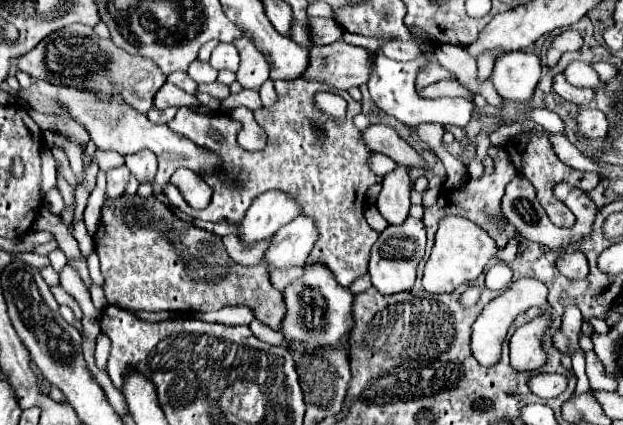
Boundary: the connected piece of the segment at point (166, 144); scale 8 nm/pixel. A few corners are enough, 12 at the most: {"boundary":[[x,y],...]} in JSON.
{"boundary":[[62,86],[58,102],[96,150],[158,156],[164,192],[176,168],[216,162],[120,96]]}

